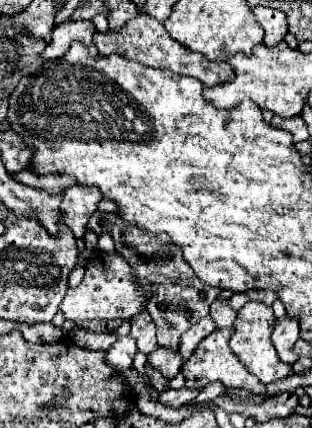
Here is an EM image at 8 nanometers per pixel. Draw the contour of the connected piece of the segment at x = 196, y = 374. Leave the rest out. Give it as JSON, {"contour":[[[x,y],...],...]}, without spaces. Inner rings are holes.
{"contour":[[[215,329],[209,337],[205,337],[197,349],[193,351],[193,355],[181,365],[181,375],[185,377],[185,387],[195,387],[195,389],[203,389],[207,383],[211,381],[219,381],[225,387],[235,387],[235,389],[245,389],[249,393],[255,395],[267,395],[265,385],[253,377],[245,365],[237,359],[237,355],[229,349],[229,339],[233,335],[233,329]]]}

